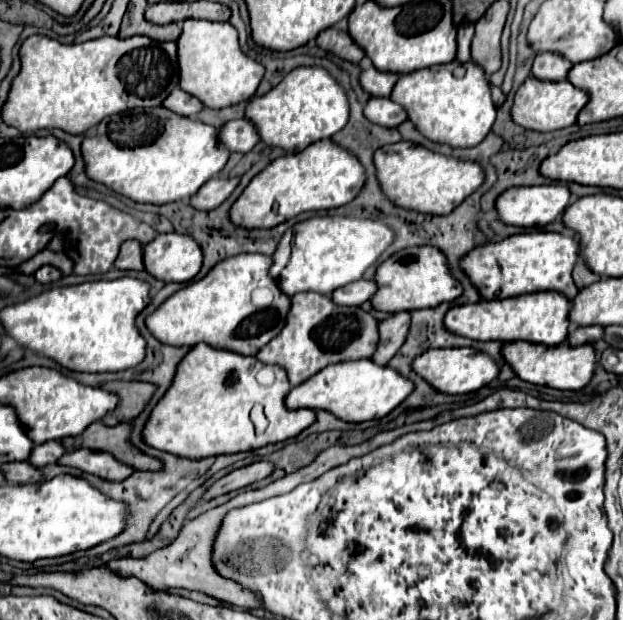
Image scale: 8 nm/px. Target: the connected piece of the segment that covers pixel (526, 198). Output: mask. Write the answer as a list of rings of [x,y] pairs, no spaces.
[[[537,185],[507,189],[497,199],[503,223],[517,227],[543,229],[569,207],[571,191],[565,185]]]

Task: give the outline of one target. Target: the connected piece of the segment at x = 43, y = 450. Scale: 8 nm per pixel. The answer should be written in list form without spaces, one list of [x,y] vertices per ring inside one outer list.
[[[47,441],[43,445],[33,447],[29,463],[35,467],[45,467],[45,465],[57,463],[59,457],[63,457],[63,455],[65,455],[65,447],[61,441]]]

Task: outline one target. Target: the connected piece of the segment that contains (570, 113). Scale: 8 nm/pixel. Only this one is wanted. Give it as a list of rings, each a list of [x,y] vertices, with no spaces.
[[[527,77],[527,81],[519,87],[517,95],[515,95],[515,105],[513,105],[513,121],[525,129],[533,129],[533,131],[555,131],[555,129],[563,129],[569,127],[577,121],[579,111],[587,105],[589,95],[571,85],[569,81],[543,81],[537,77]]]

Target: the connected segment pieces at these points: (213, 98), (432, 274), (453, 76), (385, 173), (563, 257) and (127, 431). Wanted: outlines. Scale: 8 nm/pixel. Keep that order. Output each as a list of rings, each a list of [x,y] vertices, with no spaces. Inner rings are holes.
[[[187,19],[183,23],[183,33],[177,39],[177,47],[181,89],[199,97],[203,105],[213,109],[223,109],[251,99],[265,75],[265,67],[241,51],[239,33],[231,23]]]
[[[431,245],[397,251],[393,257],[389,257],[385,263],[379,265],[375,281],[379,289],[373,295],[371,303],[375,309],[387,313],[435,307],[439,303],[453,301],[463,293],[463,285],[451,275],[445,255]]]
[[[451,61],[447,65],[433,65],[401,75],[393,87],[391,99],[405,107],[409,121],[413,121],[427,139],[447,143],[451,147],[479,145],[491,131],[497,117],[497,107],[491,99],[491,81],[487,73],[483,73],[483,67],[473,61]]]
[[[399,141],[377,149],[375,167],[377,167],[379,183],[383,183],[383,193],[391,201],[395,201],[401,207],[421,213],[433,213],[433,215],[451,213],[485,181],[485,173],[479,163],[447,157],[411,141]]]
[[[533,231],[511,235],[501,243],[477,247],[467,257],[463,257],[463,269],[479,287],[483,299],[507,299],[535,291],[559,291],[573,299],[579,289],[573,283],[571,271],[579,261],[579,255],[581,245],[575,235]]]
[[[97,421],[81,435],[83,447],[107,451],[115,459],[121,459],[121,463],[127,463],[135,469],[149,469],[149,471],[163,469],[163,463],[159,459],[141,453],[131,443],[131,431],[133,431],[131,423],[121,423],[115,427],[109,427],[103,421]]]

